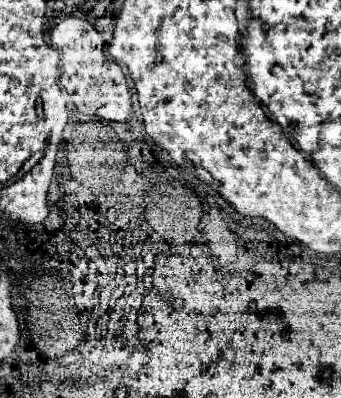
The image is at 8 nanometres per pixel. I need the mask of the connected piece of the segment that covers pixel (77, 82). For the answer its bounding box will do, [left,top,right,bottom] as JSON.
[52,16,132,122]

